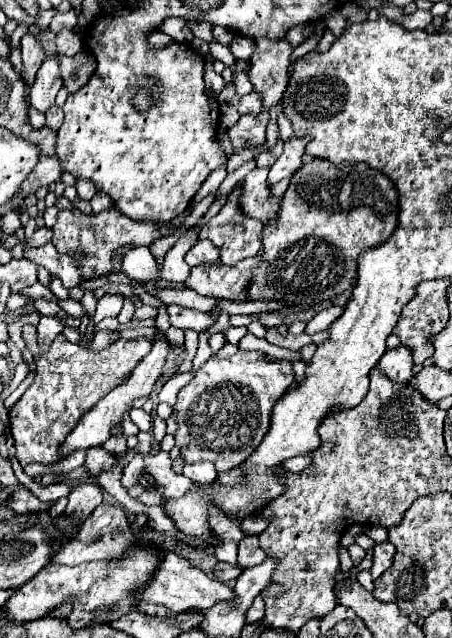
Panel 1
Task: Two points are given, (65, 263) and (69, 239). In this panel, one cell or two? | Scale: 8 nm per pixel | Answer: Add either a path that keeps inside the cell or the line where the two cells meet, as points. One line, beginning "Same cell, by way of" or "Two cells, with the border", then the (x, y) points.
Two cells, with the border (52, 241), (58, 252), (71, 254), (76, 250), (81, 250), (88, 255), (88, 259), (80, 265), (84, 280)

